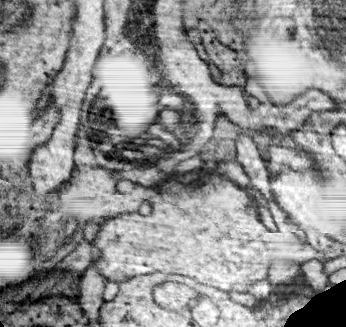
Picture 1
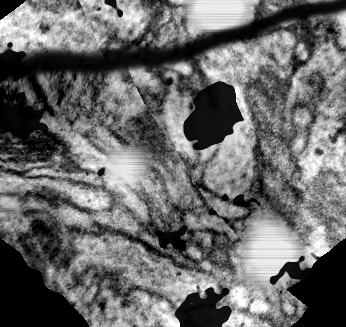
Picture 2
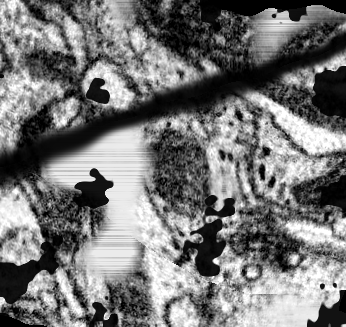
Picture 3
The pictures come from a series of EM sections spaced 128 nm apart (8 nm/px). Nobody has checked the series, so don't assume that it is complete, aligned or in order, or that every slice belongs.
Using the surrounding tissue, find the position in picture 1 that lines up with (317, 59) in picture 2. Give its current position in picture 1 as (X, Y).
(247, 316)

